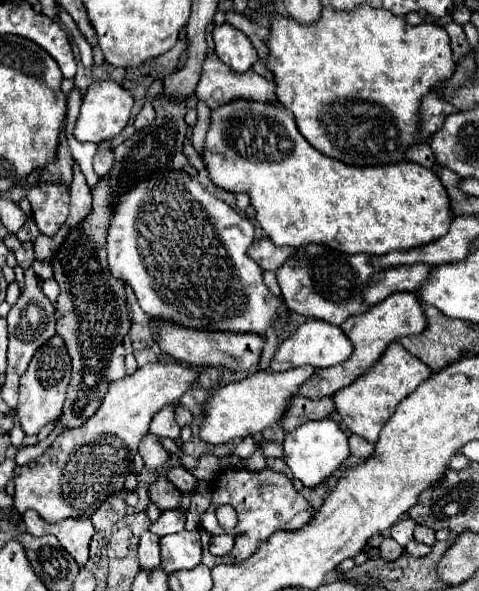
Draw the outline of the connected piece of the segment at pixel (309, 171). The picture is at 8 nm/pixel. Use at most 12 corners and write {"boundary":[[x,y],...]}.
{"boundary":[[285,107],[211,113],[211,181],[277,247],[369,257],[441,239],[439,177],[351,167]]}

